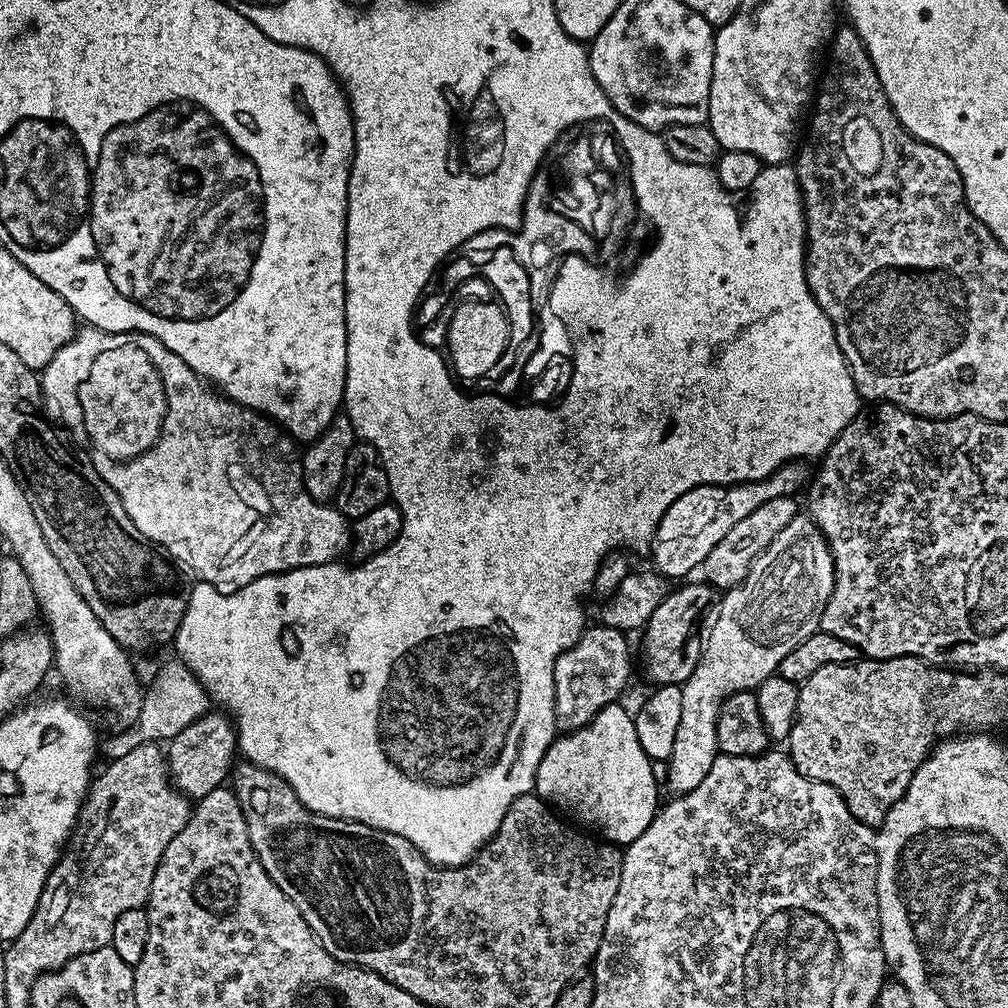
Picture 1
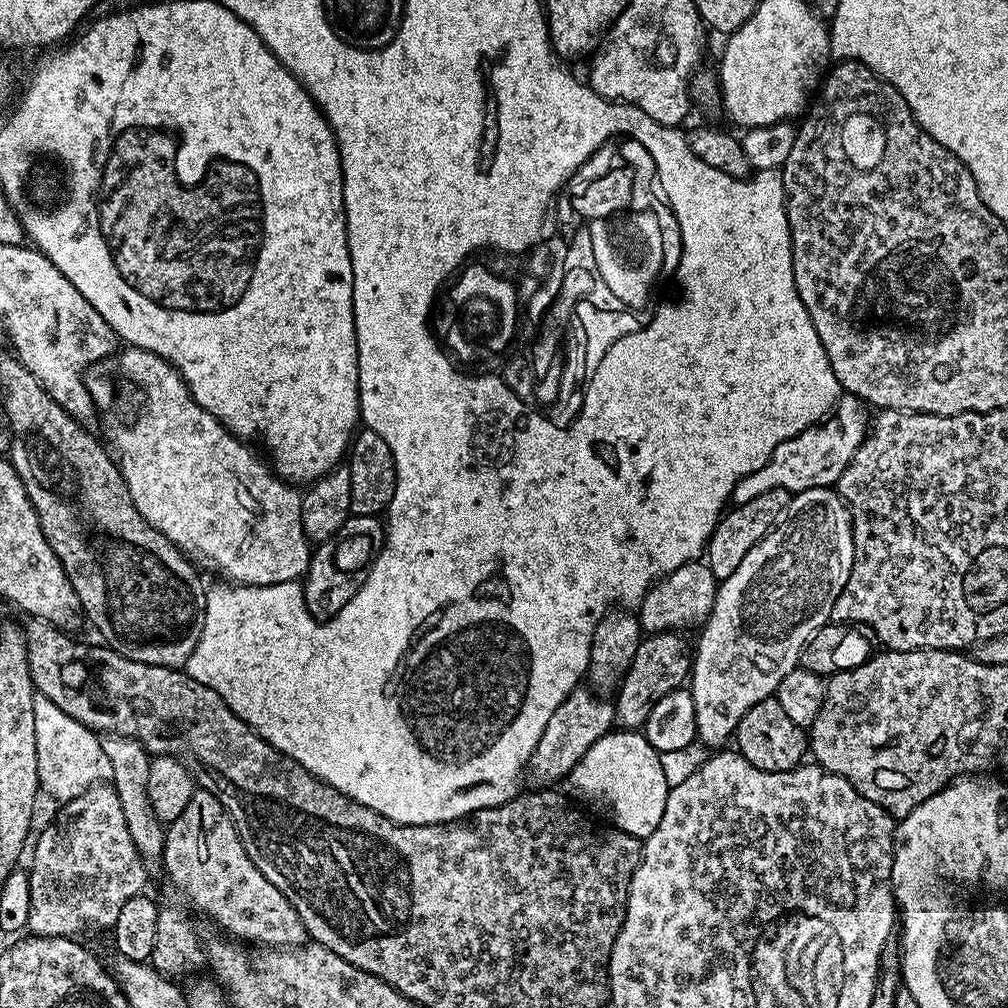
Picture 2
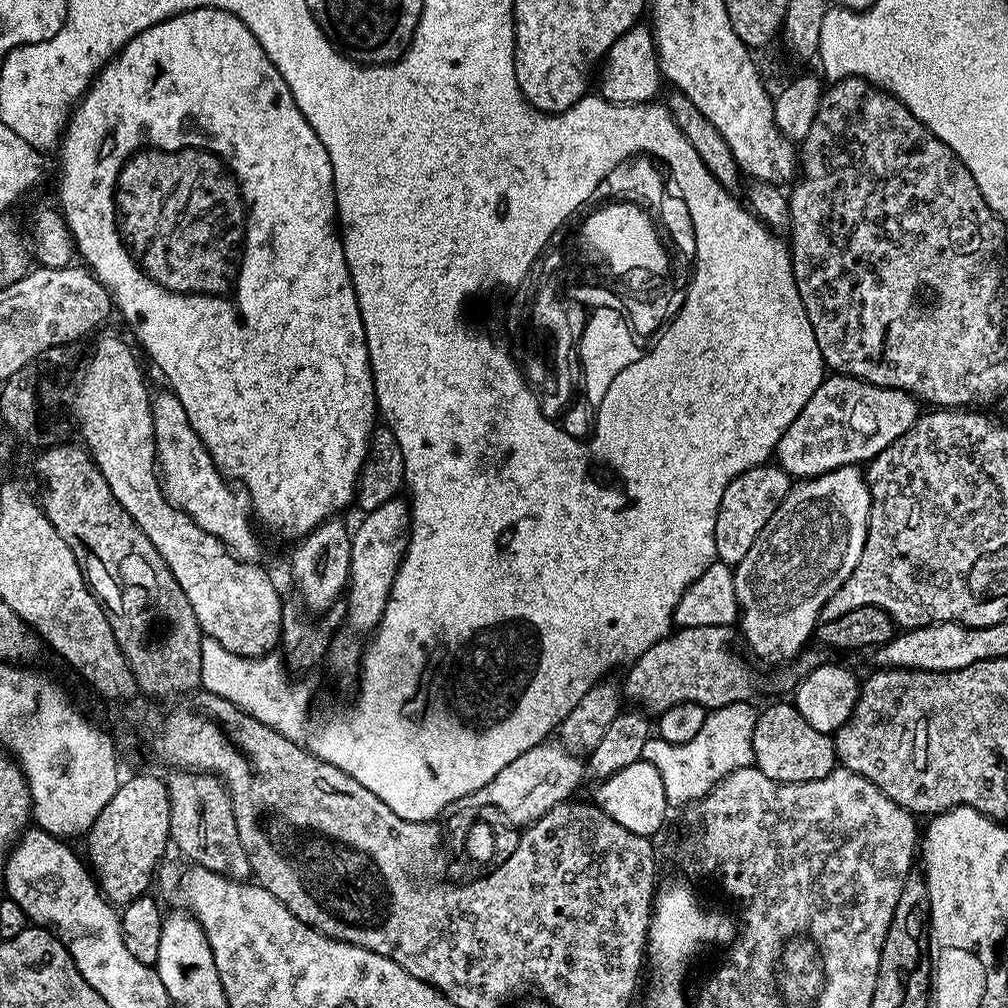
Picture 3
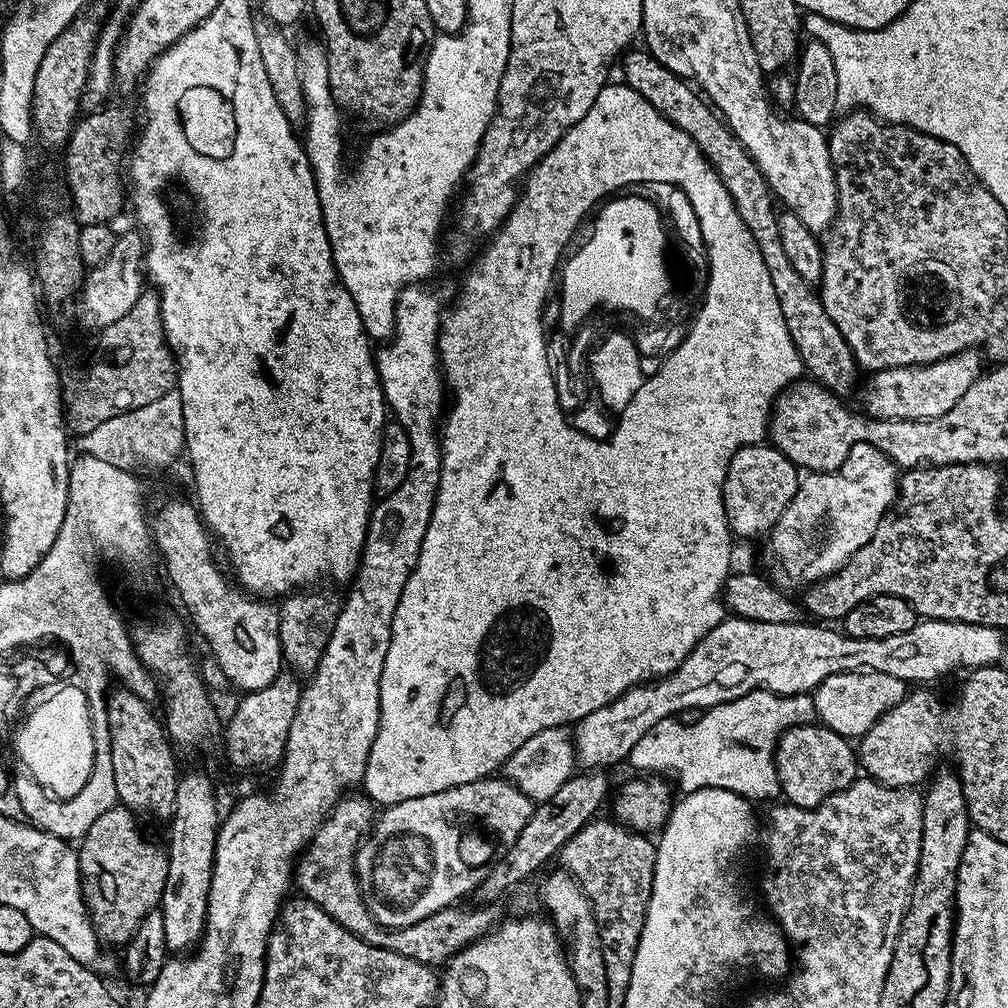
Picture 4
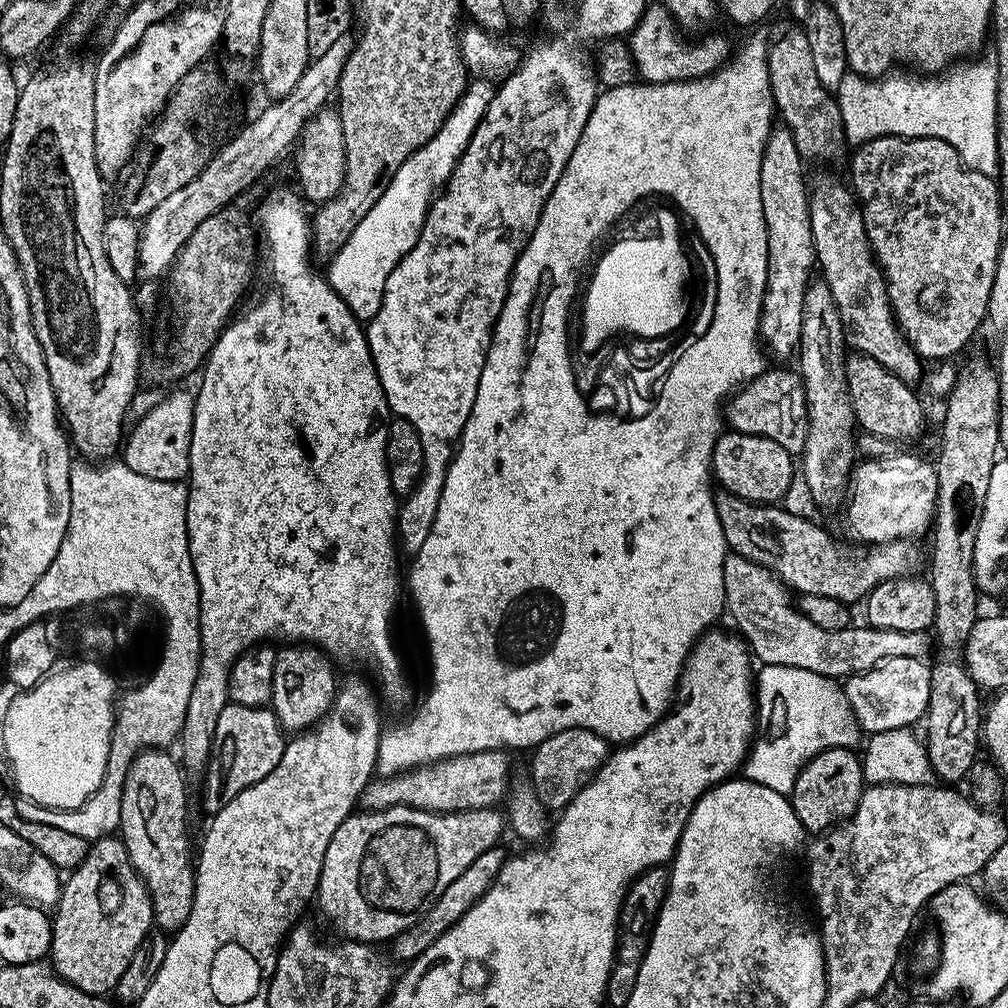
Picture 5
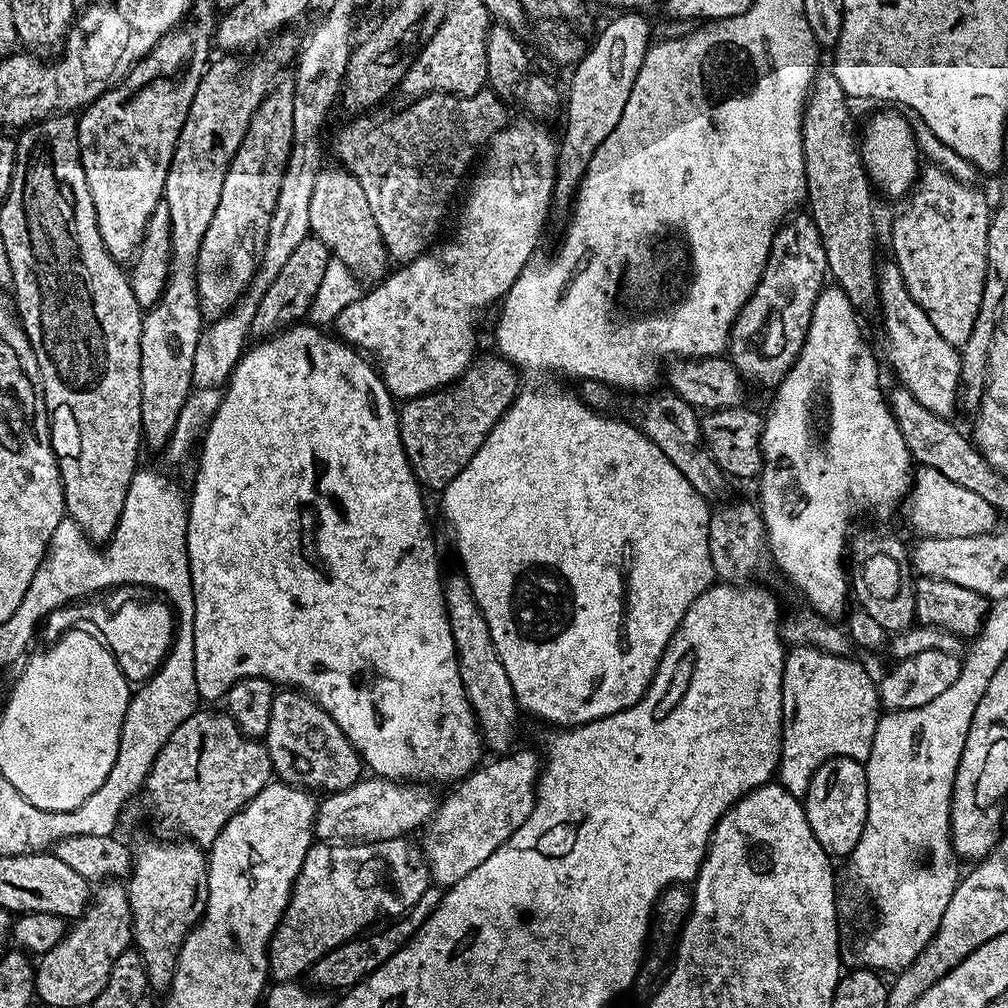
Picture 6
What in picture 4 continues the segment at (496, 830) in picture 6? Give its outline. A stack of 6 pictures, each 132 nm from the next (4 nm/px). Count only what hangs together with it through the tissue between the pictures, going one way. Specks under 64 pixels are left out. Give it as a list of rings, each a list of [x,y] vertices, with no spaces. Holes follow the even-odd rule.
[[[725,618],[710,634],[706,634],[690,650],[688,657],[667,676],[659,677],[655,682],[637,684],[626,690],[614,702],[586,714],[586,718],[577,720],[571,729],[572,744],[576,747],[576,759],[585,769],[608,770],[611,764],[627,761],[630,750],[637,745],[638,738],[646,734],[655,724],[670,716],[677,717],[680,712],[698,708],[705,710],[742,698],[756,689],[774,692],[779,696],[794,696],[798,693],[811,693],[826,678],[843,672],[881,672],[905,682],[912,680],[936,680],[954,668],[967,670],[987,668],[995,665],[1004,652],[1005,633],[998,628],[985,624],[959,624],[956,620],[921,619],[909,632],[894,634],[890,638],[854,638],[844,635],[843,631],[825,626],[820,622],[804,624],[771,624],[757,620]]]

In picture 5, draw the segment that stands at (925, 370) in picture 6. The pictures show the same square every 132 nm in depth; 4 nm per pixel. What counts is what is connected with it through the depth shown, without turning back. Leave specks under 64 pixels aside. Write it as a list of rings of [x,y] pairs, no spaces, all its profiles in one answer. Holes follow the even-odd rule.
[[[820,176],[810,184],[808,210],[810,230],[814,238],[816,263],[822,278],[834,294],[838,314],[844,323],[844,335],[849,349],[864,353],[880,362],[888,371],[915,385],[920,376],[921,357],[901,332],[892,315],[892,304],[888,301],[888,283],[880,271],[876,257],[872,255],[872,244],[866,234],[864,219],[857,207],[858,201],[847,183],[838,184],[832,176]]]

